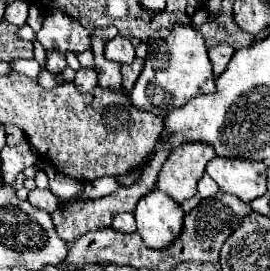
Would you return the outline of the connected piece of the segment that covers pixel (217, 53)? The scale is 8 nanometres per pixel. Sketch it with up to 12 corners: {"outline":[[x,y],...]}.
{"outline":[[229,43],[209,49],[213,75],[227,69],[235,49]]}

